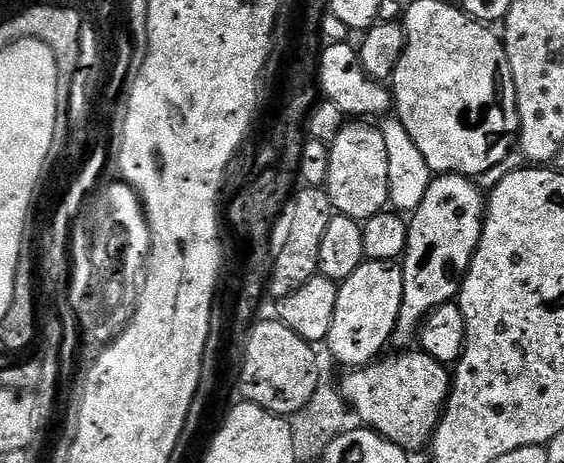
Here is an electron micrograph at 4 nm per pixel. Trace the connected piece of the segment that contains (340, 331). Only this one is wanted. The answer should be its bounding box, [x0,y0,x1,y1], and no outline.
[325,260,403,367]

